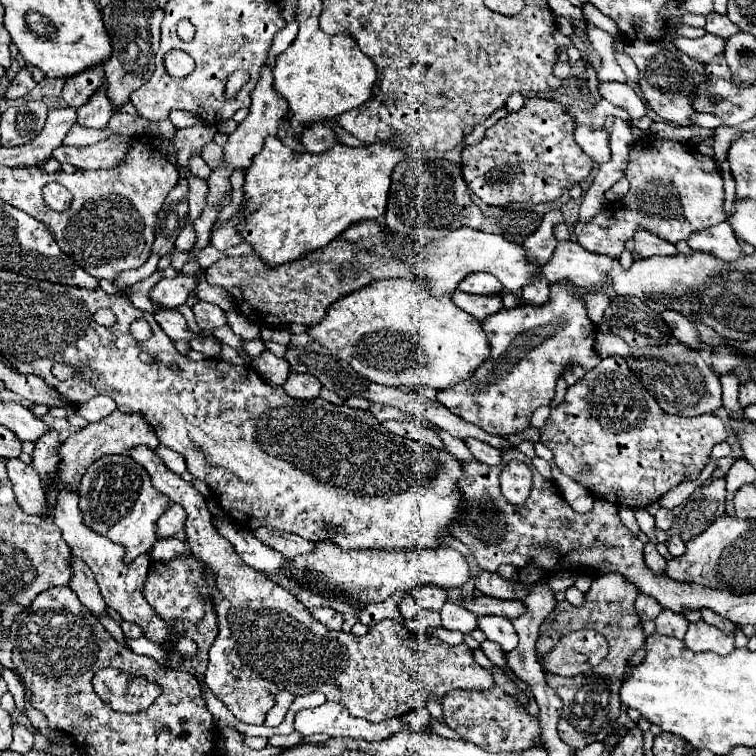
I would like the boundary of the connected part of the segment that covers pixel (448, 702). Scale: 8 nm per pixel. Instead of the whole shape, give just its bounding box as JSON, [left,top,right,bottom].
[441,685,541,753]

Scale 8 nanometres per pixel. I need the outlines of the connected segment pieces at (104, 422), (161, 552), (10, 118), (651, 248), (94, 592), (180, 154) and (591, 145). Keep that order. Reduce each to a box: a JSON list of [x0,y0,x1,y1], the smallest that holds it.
[[59,411,161,485],[149,537,189,561],[1,99,47,147],[635,229,677,259],[69,557,107,617],[169,121,217,169],[575,125,611,163]]

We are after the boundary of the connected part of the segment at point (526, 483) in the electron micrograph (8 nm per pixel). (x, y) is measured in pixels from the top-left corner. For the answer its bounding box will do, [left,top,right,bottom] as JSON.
[501,461,532,507]

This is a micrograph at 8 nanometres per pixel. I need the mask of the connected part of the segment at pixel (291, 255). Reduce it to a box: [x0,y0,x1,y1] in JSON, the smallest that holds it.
[239,137,407,265]

